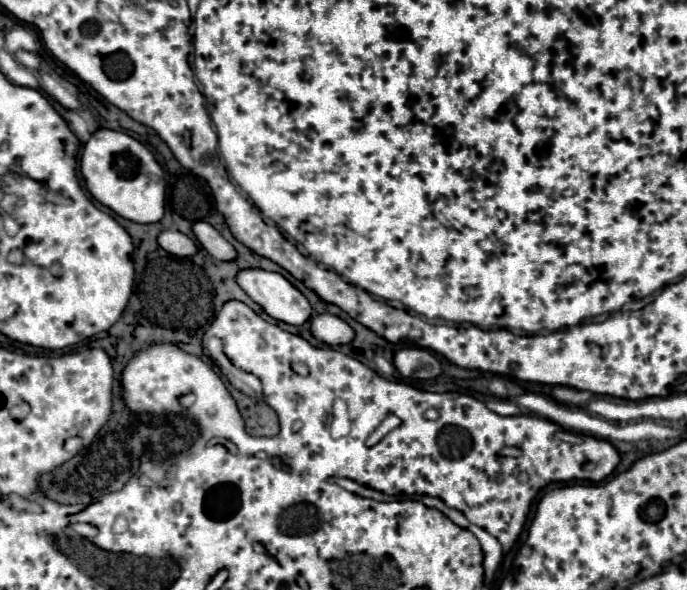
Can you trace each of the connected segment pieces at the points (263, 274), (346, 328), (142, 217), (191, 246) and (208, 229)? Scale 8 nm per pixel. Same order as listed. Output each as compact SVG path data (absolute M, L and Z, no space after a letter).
M246 269L238 273L238 285L258 303L270 317L288 325L304 325L312 317L308 299L280 273L264 269Z
M330 313L312 317L310 325L312 325L310 327L312 335L318 337L320 341L326 341L328 345L344 345L354 339L352 327L346 321L342 321L340 317L334 317Z
M98 129L84 147L82 175L96 201L134 223L158 223L164 217L164 169L154 155L128 133Z
M170 229L170 231L160 233L158 243L160 243L160 247L164 251L168 251L168 253L172 253L176 257L192 257L192 255L198 253L196 243L188 235L184 235L180 231L172 231Z
M206 221L194 223L194 235L198 237L200 245L218 261L236 261L238 251Z

